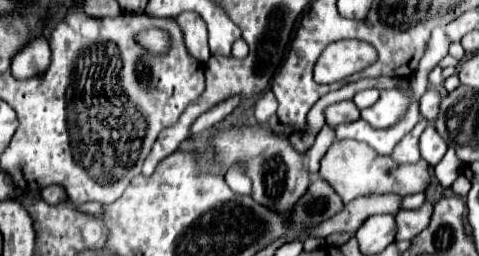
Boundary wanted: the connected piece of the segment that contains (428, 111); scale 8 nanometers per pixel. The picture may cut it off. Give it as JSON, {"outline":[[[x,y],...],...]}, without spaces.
{"outline":[[[428,89],[420,99],[420,115],[428,121],[434,121],[440,109],[440,93],[436,89]]]}

